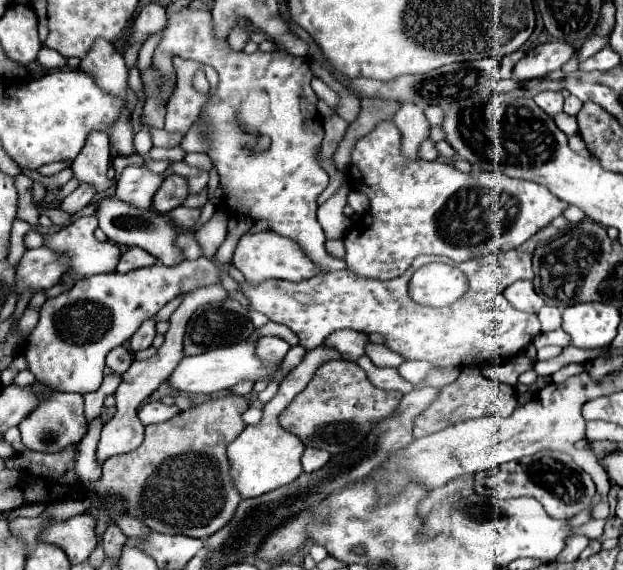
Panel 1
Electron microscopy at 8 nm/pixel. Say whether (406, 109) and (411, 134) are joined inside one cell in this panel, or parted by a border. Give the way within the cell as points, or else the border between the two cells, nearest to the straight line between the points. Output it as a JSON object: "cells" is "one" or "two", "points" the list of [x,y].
{"cells":"one","points":[[410,122]]}

